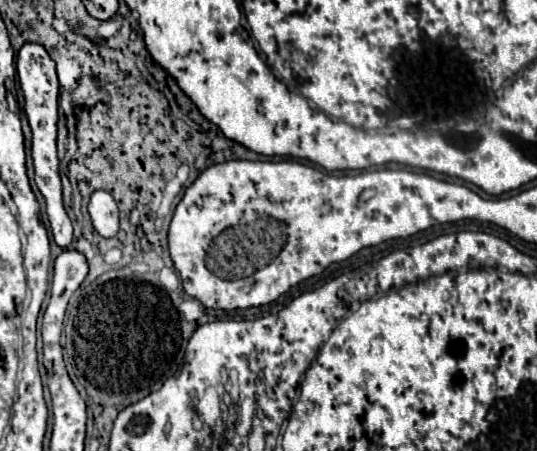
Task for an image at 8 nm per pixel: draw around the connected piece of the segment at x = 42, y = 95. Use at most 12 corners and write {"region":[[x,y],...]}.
{"region":[[42,44],[18,52],[32,128],[34,180],[56,244],[70,244],[62,204],[56,64]]}

